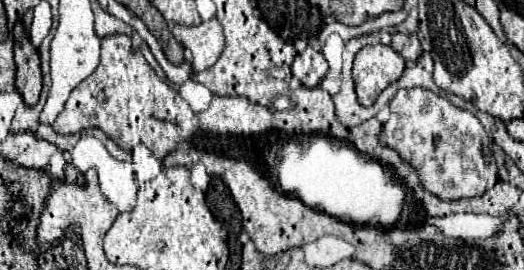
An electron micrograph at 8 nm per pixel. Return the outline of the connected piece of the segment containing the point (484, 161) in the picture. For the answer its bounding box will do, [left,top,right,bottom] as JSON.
[379,88,497,202]

